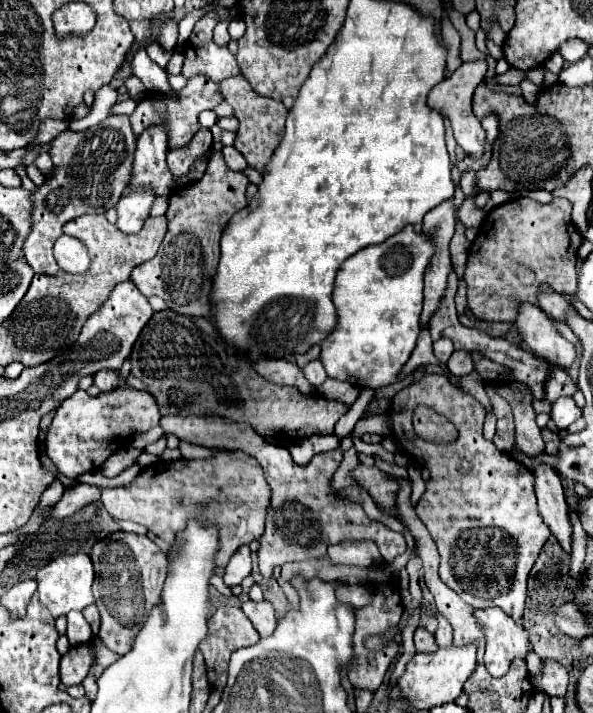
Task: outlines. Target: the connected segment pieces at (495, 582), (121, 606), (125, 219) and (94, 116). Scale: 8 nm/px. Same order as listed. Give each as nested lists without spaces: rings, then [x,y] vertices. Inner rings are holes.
[[[425,375],[413,385],[405,387],[401,393],[397,393],[391,401],[391,407],[387,411],[387,417],[391,419],[393,427],[393,439],[401,445],[401,451],[409,455],[419,467],[429,469],[429,481],[423,497],[419,499],[415,513],[421,519],[421,523],[427,527],[431,537],[435,539],[441,555],[439,575],[441,581],[451,587],[467,605],[475,609],[485,607],[499,607],[503,609],[515,623],[523,617],[525,597],[527,597],[527,577],[537,561],[545,541],[549,539],[549,529],[545,523],[541,523],[541,517],[537,513],[537,497],[535,497],[535,485],[531,479],[531,471],[523,467],[519,461],[515,461],[509,453],[499,451],[491,441],[483,437],[483,421],[485,421],[485,409],[479,401],[475,401],[469,393],[455,389],[445,375]],[[417,405],[427,405],[435,409],[437,413],[449,417],[449,421],[458,431],[457,441],[449,445],[437,445],[423,441],[417,437],[411,425],[413,409]]]
[[[121,531],[95,543],[91,561],[95,567],[93,595],[101,613],[99,639],[111,651],[125,655],[131,651],[135,633],[139,633],[151,609],[161,603],[161,589],[167,577],[167,555],[149,537]]]
[[[143,189],[125,193],[115,207],[117,209],[115,227],[121,229],[123,233],[137,233],[141,229],[141,225],[145,223],[145,219],[149,217],[149,209],[151,209],[153,201],[155,201],[153,193],[143,191]]]
[[[103,85],[97,93],[95,93],[95,103],[93,103],[93,109],[91,113],[85,117],[85,119],[73,119],[69,123],[69,129],[75,129],[75,131],[81,131],[85,127],[91,127],[91,125],[97,125],[105,115],[109,115],[109,109],[117,103],[117,89],[111,87],[111,85]]]

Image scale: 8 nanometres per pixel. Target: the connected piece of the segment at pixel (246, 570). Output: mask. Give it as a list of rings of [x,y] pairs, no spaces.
[[[243,545],[227,563],[223,579],[227,587],[233,587],[233,585],[239,585],[247,575],[251,575],[251,551],[247,545]]]

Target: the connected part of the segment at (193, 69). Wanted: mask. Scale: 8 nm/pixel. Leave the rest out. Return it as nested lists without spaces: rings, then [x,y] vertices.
[[[209,12],[195,25],[191,37],[183,45],[183,77],[191,77],[193,73],[205,73],[215,83],[221,83],[223,79],[241,73],[235,55],[227,47],[219,47],[213,41],[213,30],[217,23],[218,14]]]

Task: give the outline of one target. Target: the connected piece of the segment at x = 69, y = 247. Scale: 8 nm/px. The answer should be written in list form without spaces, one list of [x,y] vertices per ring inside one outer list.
[[[61,235],[55,241],[55,259],[59,263],[61,269],[69,271],[69,273],[83,273],[89,267],[89,255],[85,253],[85,245],[81,245],[81,241],[77,241],[75,237],[69,235]]]

